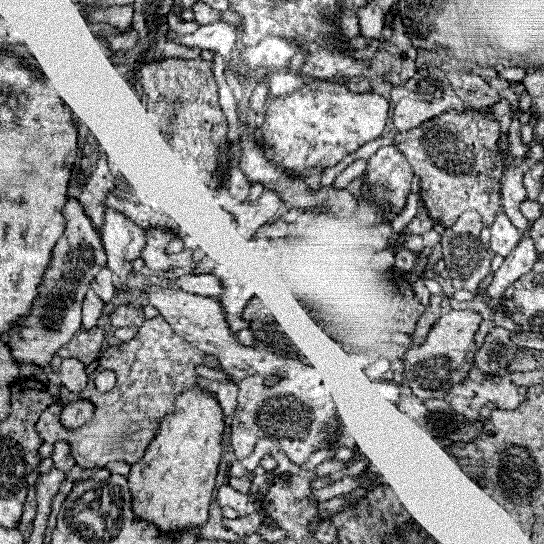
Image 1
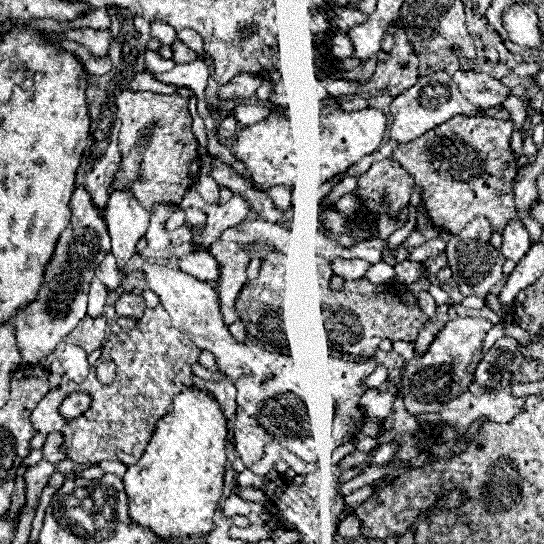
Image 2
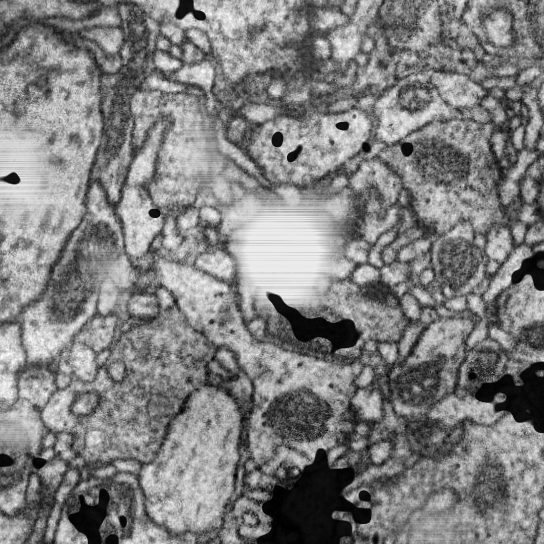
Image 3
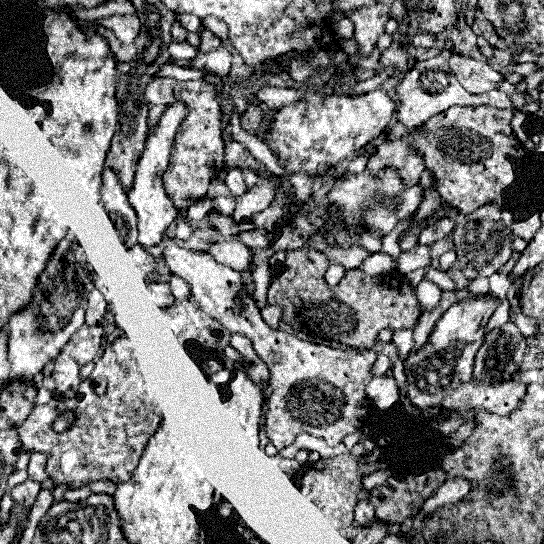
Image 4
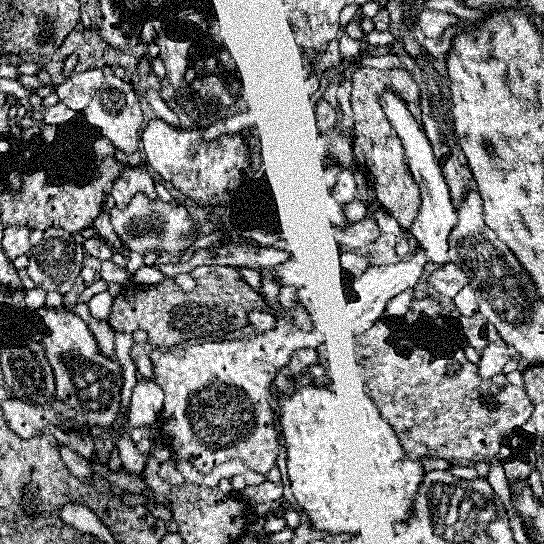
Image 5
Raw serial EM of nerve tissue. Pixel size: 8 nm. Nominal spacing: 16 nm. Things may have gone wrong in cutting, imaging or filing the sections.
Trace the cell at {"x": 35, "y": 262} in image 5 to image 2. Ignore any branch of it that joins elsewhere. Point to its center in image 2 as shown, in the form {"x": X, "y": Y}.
{"x": 477, "y": 266}

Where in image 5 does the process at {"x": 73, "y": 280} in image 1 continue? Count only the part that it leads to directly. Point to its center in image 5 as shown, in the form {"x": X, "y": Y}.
{"x": 508, "y": 302}

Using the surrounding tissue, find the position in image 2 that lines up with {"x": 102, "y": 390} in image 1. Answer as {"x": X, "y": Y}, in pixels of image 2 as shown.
{"x": 102, "y": 382}

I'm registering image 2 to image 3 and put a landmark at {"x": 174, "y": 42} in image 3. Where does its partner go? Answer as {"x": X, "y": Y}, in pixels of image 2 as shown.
{"x": 167, "y": 43}

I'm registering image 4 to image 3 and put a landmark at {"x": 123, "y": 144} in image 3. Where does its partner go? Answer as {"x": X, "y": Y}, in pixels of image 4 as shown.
{"x": 136, "y": 133}

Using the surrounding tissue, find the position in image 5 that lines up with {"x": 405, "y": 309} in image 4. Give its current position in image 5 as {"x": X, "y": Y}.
{"x": 121, "y": 314}

